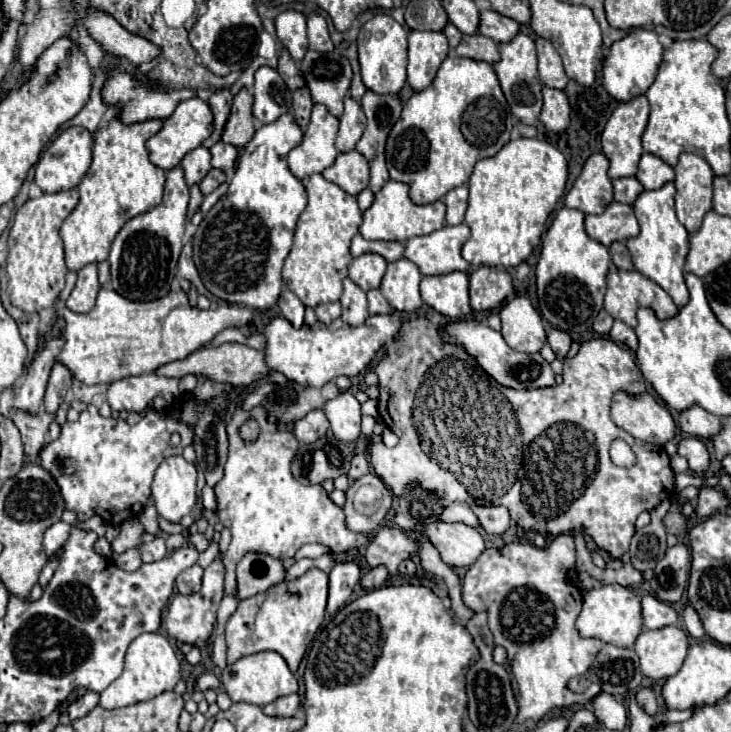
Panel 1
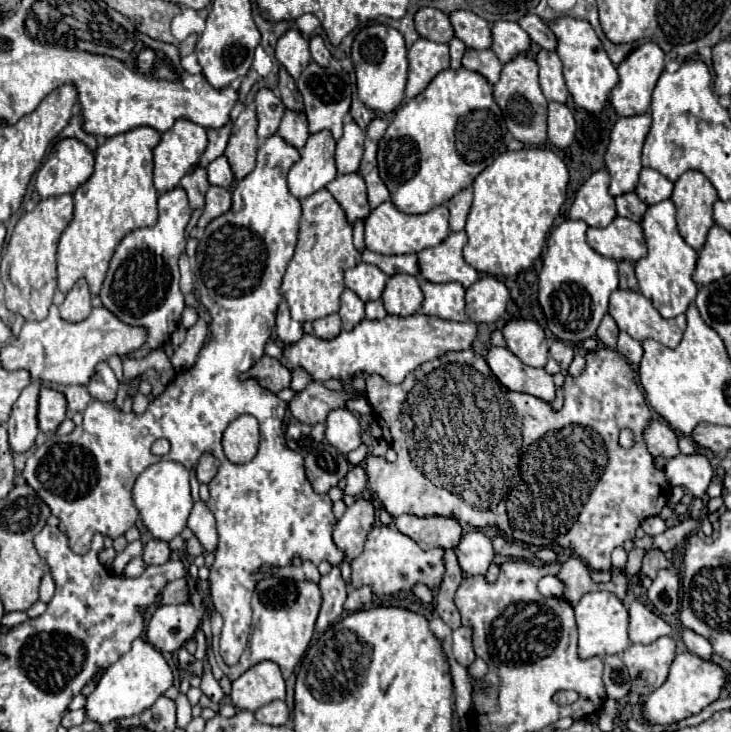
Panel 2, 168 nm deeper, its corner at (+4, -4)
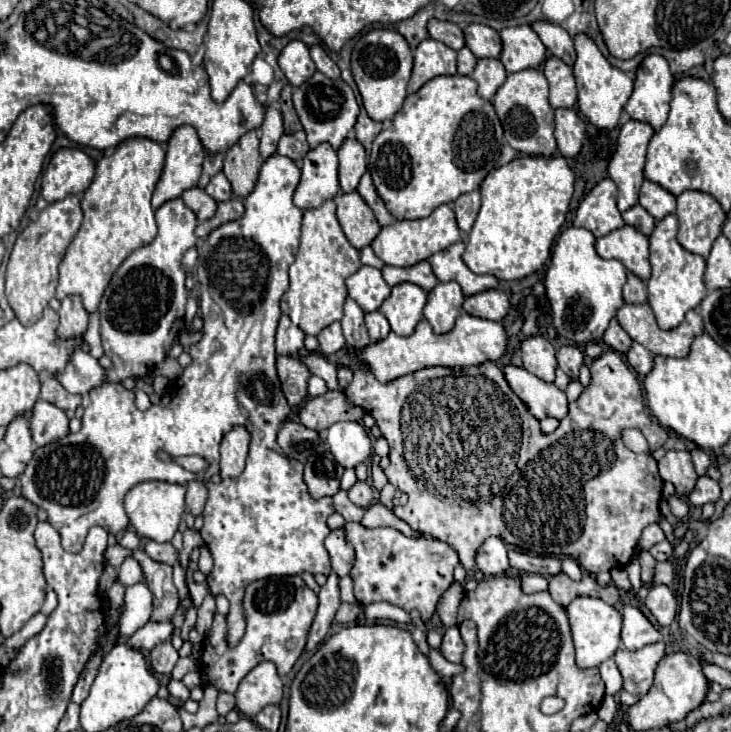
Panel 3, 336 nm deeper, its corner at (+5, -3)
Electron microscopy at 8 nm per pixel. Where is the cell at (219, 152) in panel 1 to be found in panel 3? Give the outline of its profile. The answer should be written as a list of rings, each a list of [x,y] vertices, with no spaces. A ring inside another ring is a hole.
[[[218,172],[218,174],[208,182],[206,192],[208,192],[216,202],[230,200],[230,196],[232,196],[232,188],[230,188],[230,182],[228,182],[228,178],[224,176],[224,172]]]

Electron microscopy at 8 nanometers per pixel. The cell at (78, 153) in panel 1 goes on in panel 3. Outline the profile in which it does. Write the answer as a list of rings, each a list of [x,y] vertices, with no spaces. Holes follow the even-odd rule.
[[[60,148],[52,154],[42,174],[42,196],[46,202],[82,194],[94,178],[94,162],[80,148]]]

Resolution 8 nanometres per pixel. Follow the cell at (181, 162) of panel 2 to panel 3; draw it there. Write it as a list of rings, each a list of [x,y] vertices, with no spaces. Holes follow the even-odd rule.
[[[192,126],[176,128],[166,148],[168,150],[166,150],[164,170],[152,196],[154,210],[162,206],[166,200],[182,196],[186,188],[196,186],[198,176],[202,172],[204,146],[198,138],[198,132]]]

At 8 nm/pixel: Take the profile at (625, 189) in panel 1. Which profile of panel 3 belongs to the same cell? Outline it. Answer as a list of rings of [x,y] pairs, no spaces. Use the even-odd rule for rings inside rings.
[[[636,204],[636,206],[628,208],[626,212],[622,212],[622,218],[624,218],[624,222],[626,222],[628,226],[638,228],[638,230],[640,230],[642,234],[646,234],[646,236],[650,236],[652,228],[654,228],[654,222],[656,222],[640,204]]]

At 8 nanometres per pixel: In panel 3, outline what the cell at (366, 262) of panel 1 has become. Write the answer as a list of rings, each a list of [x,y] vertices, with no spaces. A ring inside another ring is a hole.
[[[362,266],[352,276],[348,276],[346,286],[348,296],[354,298],[364,312],[378,310],[390,294],[390,286],[386,284],[386,280],[382,280],[380,270],[372,266]]]

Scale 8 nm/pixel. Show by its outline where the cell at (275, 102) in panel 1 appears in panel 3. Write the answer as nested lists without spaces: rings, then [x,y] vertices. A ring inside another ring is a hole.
[[[266,106],[266,118],[264,118],[258,132],[260,132],[260,154],[262,154],[262,158],[266,158],[266,156],[276,152],[278,140],[280,140],[282,132],[284,132],[282,114],[276,108]]]

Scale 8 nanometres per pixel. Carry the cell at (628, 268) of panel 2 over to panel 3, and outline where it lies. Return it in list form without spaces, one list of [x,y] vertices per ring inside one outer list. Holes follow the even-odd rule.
[[[628,272],[628,280],[624,284],[624,302],[632,302],[632,304],[646,302],[646,286],[644,286],[644,280],[638,278],[632,272]]]

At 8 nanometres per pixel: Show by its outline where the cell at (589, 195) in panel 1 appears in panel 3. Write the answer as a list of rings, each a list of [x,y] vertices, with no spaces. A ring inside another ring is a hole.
[[[610,178],[600,180],[580,202],[572,224],[590,230],[596,238],[622,228],[624,220],[620,216],[620,210],[616,208],[616,196],[616,184]]]

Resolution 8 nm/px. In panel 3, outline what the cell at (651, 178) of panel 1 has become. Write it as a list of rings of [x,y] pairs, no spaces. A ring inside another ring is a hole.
[[[644,180],[640,188],[640,206],[644,206],[654,218],[662,218],[676,210],[676,196],[664,190],[660,184]]]

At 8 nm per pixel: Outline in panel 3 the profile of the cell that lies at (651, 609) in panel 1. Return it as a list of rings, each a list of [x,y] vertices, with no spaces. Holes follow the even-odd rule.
[[[624,606],[622,610],[624,626],[622,626],[622,644],[628,650],[638,650],[642,646],[654,644],[662,640],[662,634],[658,628],[652,626],[652,622],[640,612],[636,606]]]

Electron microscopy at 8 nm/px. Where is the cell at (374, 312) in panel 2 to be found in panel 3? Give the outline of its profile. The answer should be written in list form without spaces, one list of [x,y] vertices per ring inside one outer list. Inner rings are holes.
[[[380,310],[366,312],[364,320],[366,320],[370,340],[382,340],[382,336],[386,336],[390,332],[390,324],[388,324],[388,320],[384,318],[384,314]]]

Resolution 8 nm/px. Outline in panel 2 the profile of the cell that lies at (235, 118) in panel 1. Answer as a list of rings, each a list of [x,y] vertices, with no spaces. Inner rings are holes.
[[[251,109],[241,111],[241,115],[233,121],[231,137],[225,149],[225,157],[231,165],[235,179],[247,177],[247,173],[251,173],[251,169],[255,167],[255,153],[259,149],[259,139],[255,131],[257,131],[255,111]]]

